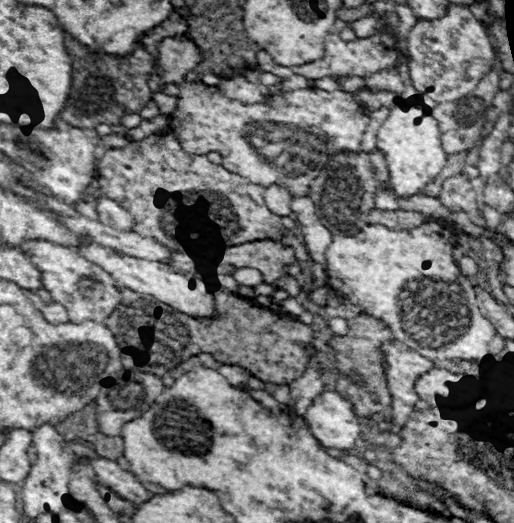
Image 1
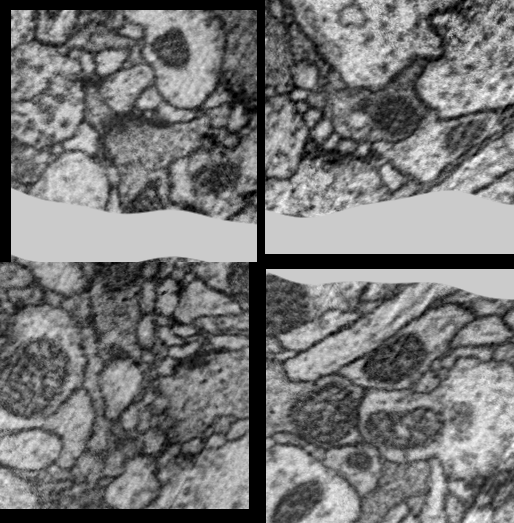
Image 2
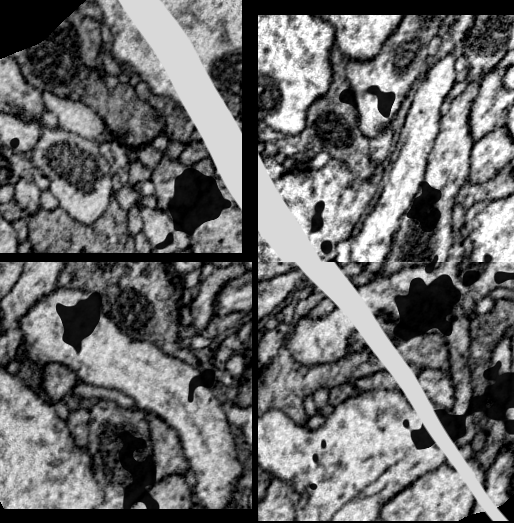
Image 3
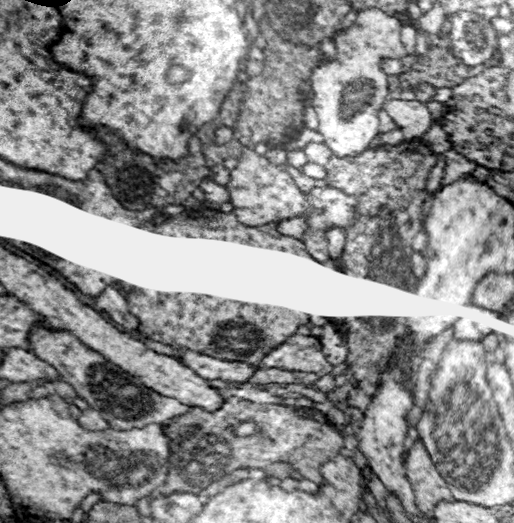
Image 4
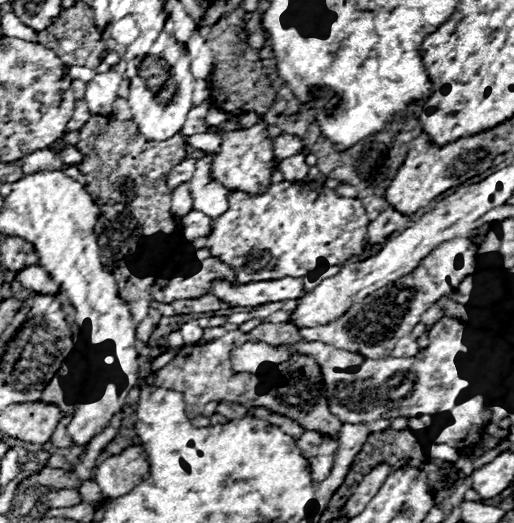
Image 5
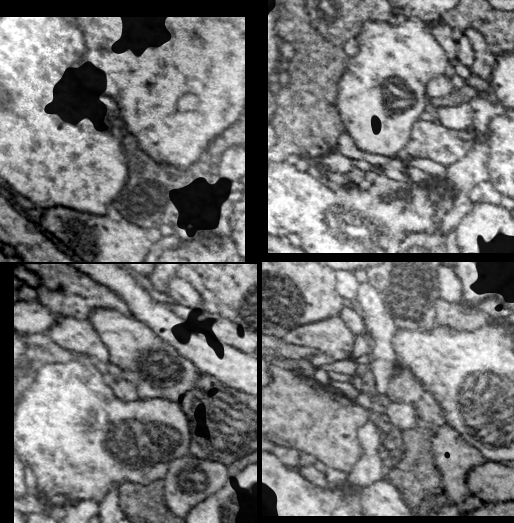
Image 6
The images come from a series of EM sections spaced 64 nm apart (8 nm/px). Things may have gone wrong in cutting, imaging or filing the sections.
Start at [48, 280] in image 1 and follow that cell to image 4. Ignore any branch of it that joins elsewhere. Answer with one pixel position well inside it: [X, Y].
[125, 403]

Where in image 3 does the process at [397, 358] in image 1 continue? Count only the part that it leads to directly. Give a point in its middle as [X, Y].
[168, 460]

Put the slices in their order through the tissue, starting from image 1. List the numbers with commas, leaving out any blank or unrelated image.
1, 6, 2, 4, 5, 3

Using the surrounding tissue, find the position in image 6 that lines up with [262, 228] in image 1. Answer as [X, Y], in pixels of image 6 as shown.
[331, 312]

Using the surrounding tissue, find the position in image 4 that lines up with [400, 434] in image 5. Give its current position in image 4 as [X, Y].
[99, 503]

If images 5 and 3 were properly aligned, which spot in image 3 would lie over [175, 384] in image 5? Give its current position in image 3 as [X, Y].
[268, 409]

